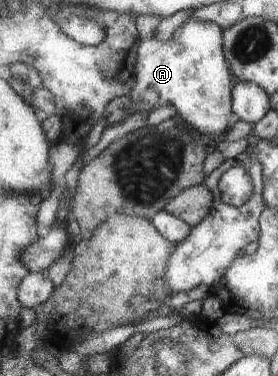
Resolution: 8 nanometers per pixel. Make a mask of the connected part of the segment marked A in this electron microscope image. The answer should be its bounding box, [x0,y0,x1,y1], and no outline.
[131,16,237,145]

